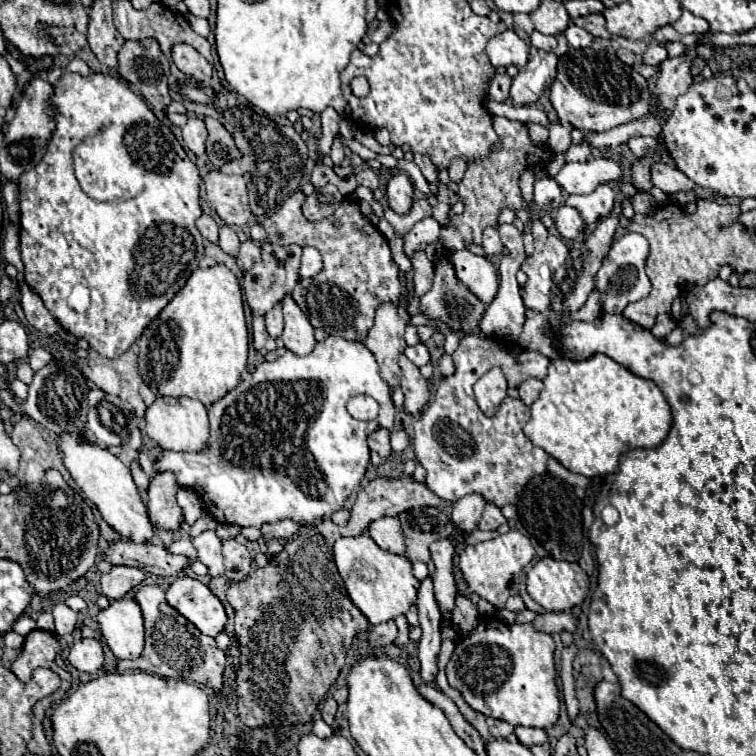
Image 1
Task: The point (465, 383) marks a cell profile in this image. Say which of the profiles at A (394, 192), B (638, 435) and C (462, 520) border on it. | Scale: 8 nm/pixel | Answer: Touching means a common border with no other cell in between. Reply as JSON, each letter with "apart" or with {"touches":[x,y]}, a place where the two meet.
{"A":"apart","B":{"touches":[537,445]},"C":{"touches":[471,493]}}

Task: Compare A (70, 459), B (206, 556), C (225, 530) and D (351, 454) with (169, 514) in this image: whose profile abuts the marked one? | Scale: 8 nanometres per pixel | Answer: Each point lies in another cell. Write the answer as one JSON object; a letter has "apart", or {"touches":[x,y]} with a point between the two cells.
{"A":{"touches":[148,511]},"B":"apart","C":"apart","D":{"touches":[174,475]}}

